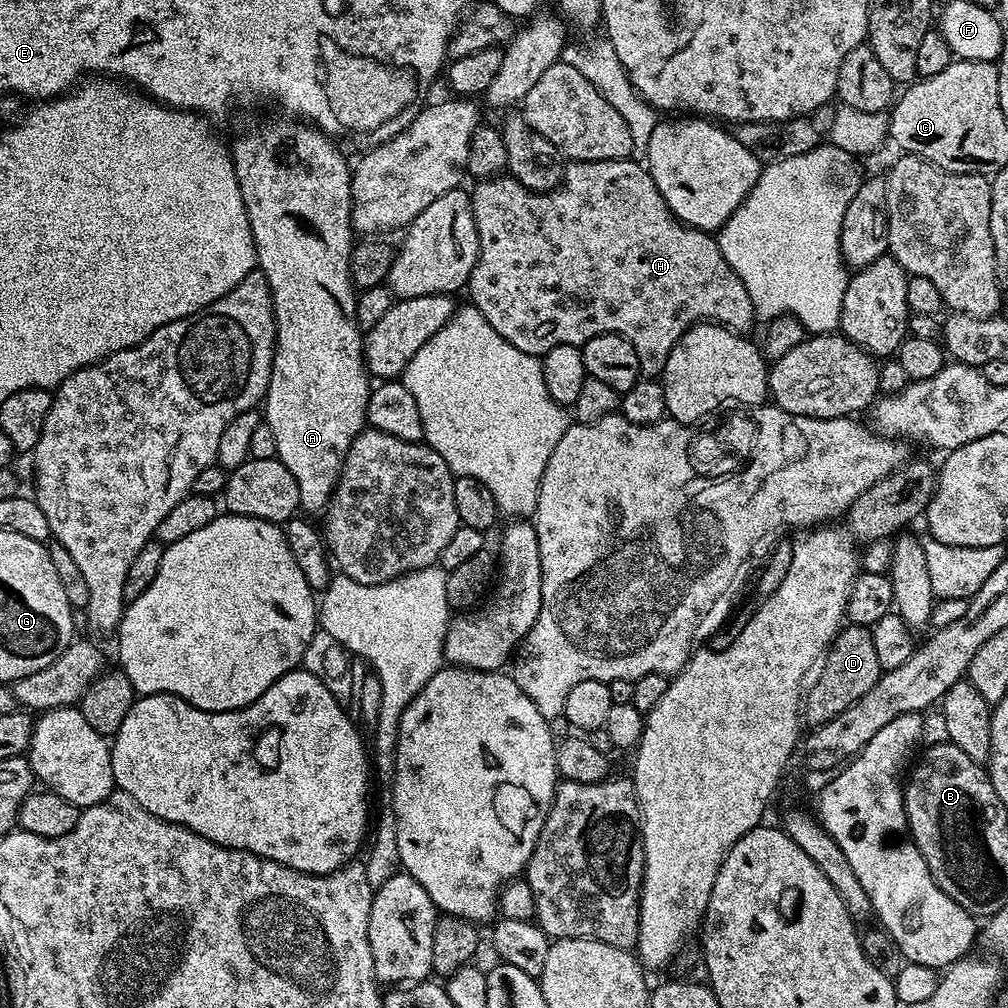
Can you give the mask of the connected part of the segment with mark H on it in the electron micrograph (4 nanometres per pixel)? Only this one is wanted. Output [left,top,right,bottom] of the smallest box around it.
[466,159,758,378]

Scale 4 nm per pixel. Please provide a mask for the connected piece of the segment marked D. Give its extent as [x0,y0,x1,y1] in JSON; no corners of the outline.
[802,624,882,726]

